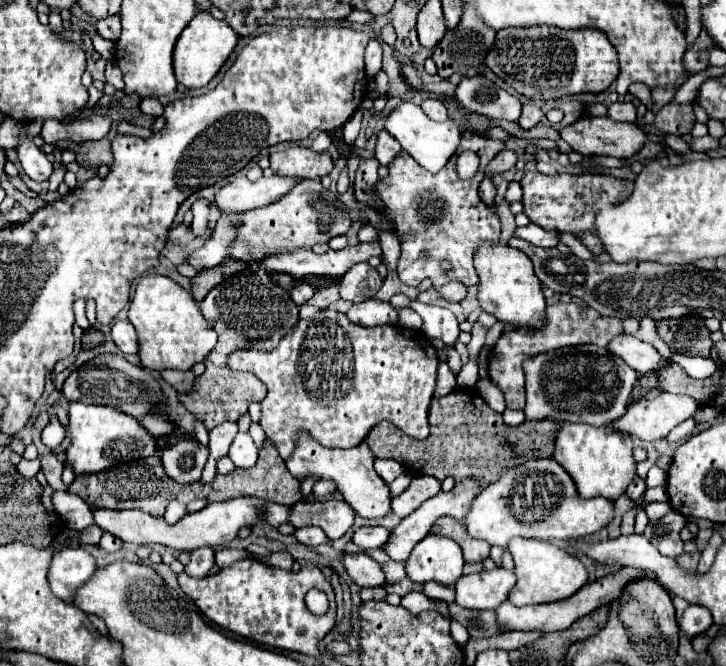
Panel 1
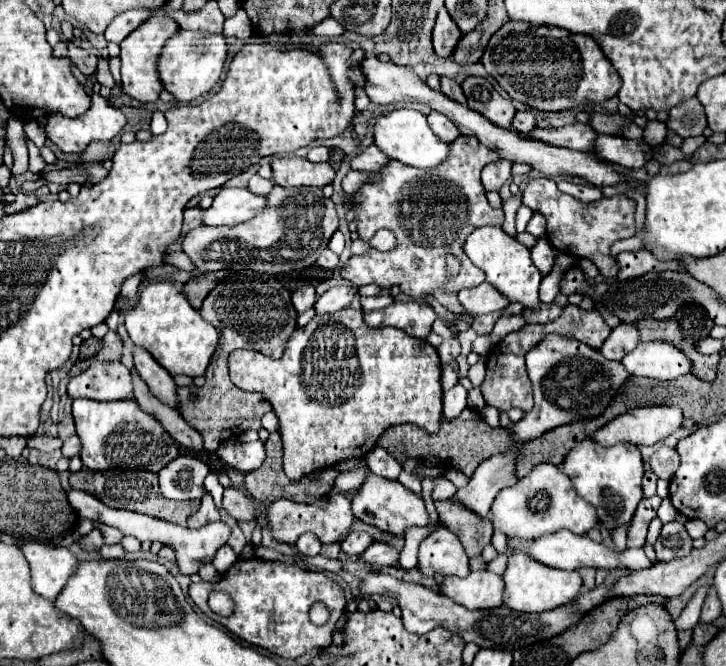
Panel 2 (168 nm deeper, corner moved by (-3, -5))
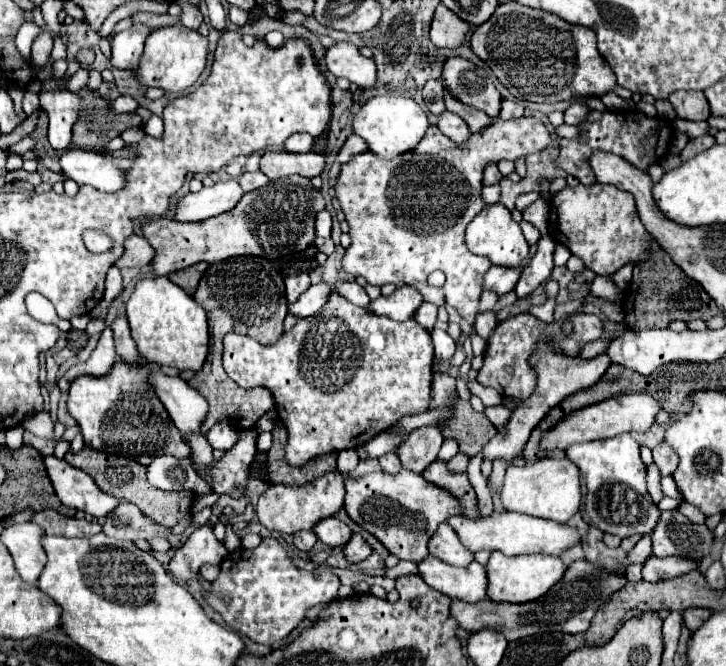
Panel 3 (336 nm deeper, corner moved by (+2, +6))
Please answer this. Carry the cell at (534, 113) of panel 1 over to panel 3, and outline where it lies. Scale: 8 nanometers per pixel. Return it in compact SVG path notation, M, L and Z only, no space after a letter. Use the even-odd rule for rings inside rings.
M503 100L501 112L499 112L499 118L501 118L501 120L521 118L521 116L523 116L523 106L521 106L521 104L517 104L517 102L511 102L511 100Z

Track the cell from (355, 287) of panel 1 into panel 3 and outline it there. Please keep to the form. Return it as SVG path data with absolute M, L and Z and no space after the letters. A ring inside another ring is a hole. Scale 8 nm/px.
M325 282L313 284L307 288L307 292L303 292L303 296L299 296L299 300L295 304L289 304L289 314L293 314L295 318L313 316L327 302L329 294L331 294L331 288Z

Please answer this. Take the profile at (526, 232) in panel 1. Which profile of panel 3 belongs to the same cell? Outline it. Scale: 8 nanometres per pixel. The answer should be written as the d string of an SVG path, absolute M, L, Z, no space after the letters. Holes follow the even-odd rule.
M543 236L539 242L539 250L533 256L531 264L523 270L515 292L519 298L529 296L537 286L541 286L545 280L549 280L551 272L553 272L553 252L555 252L555 242L549 236Z

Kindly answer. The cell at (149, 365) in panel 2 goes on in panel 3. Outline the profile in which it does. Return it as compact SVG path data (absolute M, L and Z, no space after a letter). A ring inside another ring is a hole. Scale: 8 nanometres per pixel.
M157 368L149 378L179 432L201 434L201 424L207 416L207 400L203 400L203 396L185 380L165 376Z

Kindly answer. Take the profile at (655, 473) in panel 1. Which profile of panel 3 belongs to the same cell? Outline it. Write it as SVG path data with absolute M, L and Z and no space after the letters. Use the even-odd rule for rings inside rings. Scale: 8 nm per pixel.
M665 476L663 480L661 480L661 486L663 486L663 494L665 496L671 496L671 498L683 498L681 496L681 492L679 492L679 488L677 488L677 484L675 484L675 480L671 478L671 476Z

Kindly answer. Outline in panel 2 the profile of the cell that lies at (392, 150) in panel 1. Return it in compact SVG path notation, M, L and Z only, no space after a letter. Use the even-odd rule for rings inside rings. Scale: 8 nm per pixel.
M370 145L360 155L352 159L352 169L358 171L382 171L388 165L388 155L384 155L376 145Z

